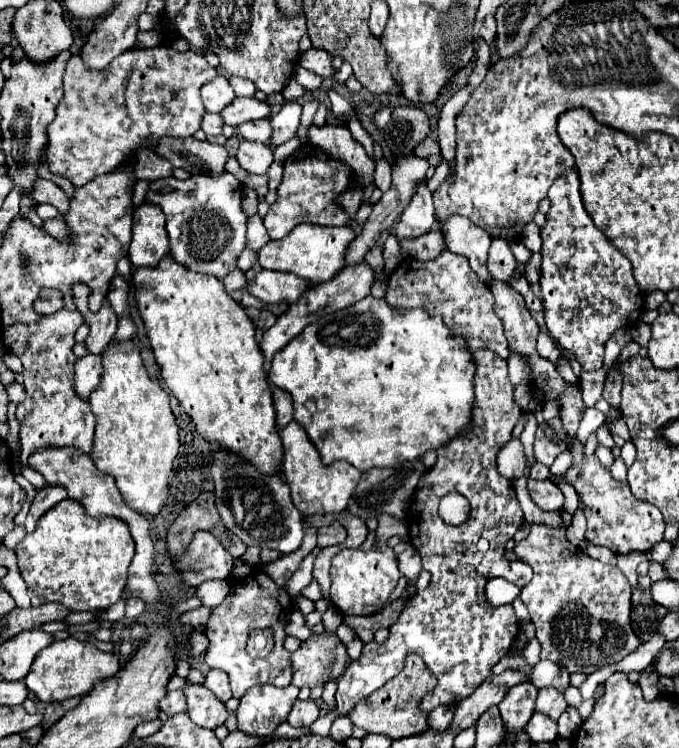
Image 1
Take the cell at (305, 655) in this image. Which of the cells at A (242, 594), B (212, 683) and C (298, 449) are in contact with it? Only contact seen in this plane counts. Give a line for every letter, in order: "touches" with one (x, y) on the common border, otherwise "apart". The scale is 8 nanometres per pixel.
A: touches (291, 668)
B: apart
C: apart

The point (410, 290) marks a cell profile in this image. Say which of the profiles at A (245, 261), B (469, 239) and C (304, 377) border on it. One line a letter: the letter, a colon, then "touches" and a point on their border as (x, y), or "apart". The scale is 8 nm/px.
A: apart
B: touches (469, 265)
C: touches (432, 315)

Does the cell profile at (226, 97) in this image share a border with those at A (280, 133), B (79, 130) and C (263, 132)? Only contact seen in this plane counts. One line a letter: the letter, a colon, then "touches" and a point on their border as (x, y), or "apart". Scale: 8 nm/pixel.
A: apart
B: touches (200, 92)
C: apart

